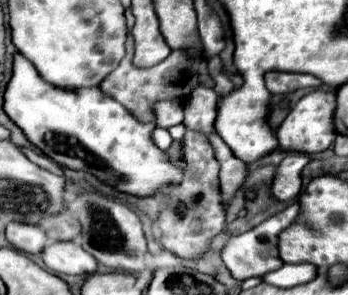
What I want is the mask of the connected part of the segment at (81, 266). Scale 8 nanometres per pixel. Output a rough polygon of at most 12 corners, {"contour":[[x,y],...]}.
{"contour":[[77,242],[43,250],[55,274],[93,274],[97,260]]}

